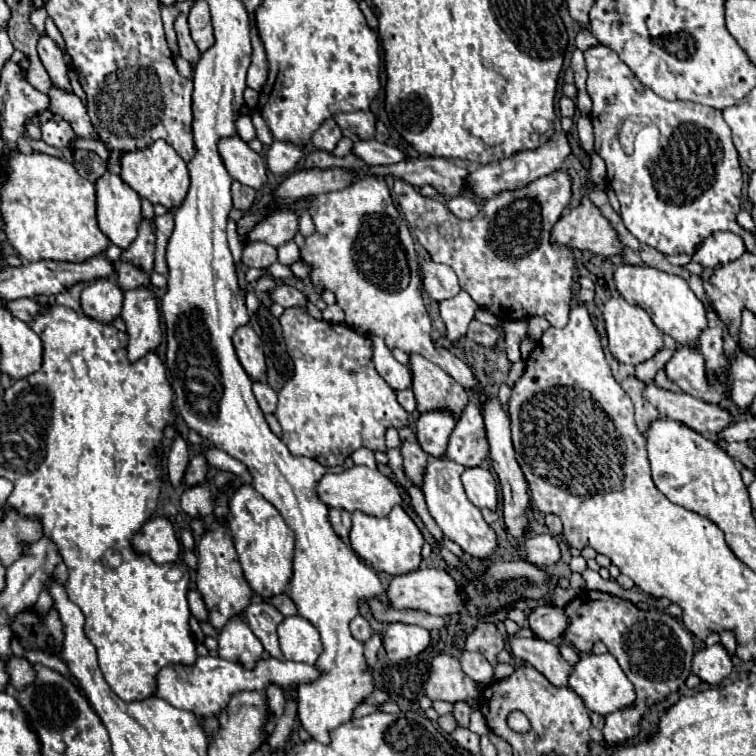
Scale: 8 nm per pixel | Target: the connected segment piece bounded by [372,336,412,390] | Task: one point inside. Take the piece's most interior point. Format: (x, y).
(398, 377)

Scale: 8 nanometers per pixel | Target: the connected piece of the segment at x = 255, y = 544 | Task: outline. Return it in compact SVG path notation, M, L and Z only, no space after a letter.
M242 484L234 490L230 498L230 514L226 522L234 538L234 546L250 588L262 598L284 592L292 578L294 536L282 520L280 512L276 512L276 508L254 490L254 486Z

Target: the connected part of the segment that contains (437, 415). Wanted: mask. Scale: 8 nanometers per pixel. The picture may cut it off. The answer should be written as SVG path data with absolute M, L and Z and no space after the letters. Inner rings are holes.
M430 410L420 416L416 422L420 446L430 456L444 456L452 430L456 428L458 418L450 410Z

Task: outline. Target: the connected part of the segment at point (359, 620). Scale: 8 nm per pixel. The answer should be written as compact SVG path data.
M356 616L350 622L350 632L358 642L366 642L366 640L370 640L374 636L374 630L372 630L370 622L366 618L362 618L362 616Z

